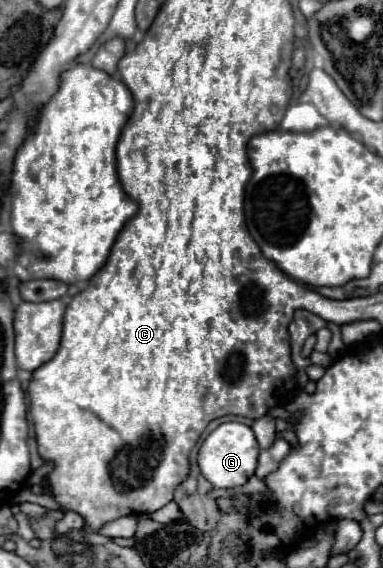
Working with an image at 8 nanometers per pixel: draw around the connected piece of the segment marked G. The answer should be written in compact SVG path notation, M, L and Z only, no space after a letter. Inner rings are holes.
M221 423L215 431L207 435L199 449L199 467L203 477L217 489L233 489L247 483L257 469L257 453L261 453L257 439L253 437L253 429L243 423Z

